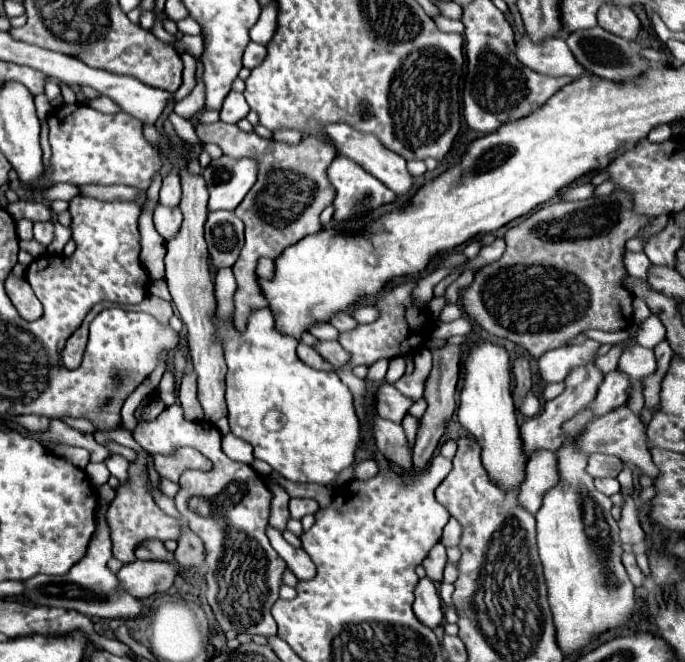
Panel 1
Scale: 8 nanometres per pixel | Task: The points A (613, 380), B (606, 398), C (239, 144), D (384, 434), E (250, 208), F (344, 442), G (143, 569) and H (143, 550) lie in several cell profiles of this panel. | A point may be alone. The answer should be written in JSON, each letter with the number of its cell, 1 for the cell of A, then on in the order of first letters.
{"A":1,"B":1,"C":2,"D":3,"E":2,"F":4,"G":5,"H":6}

